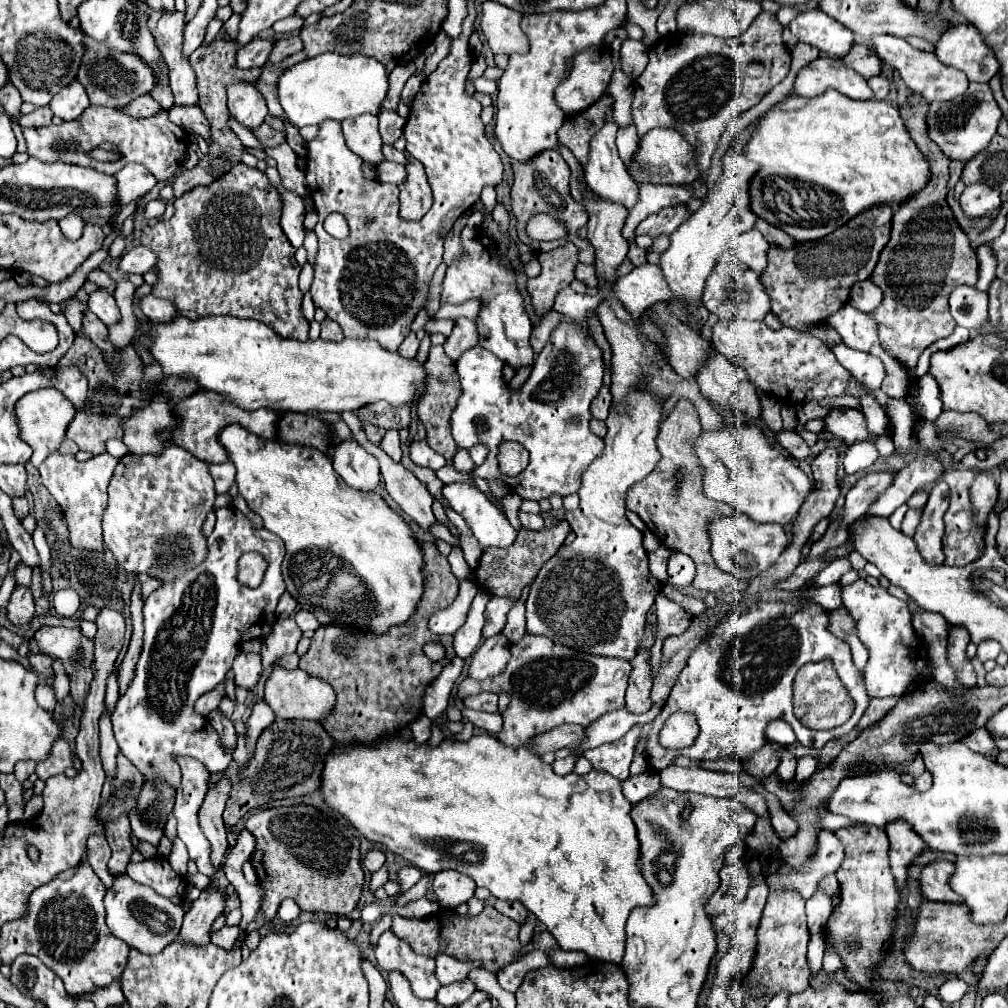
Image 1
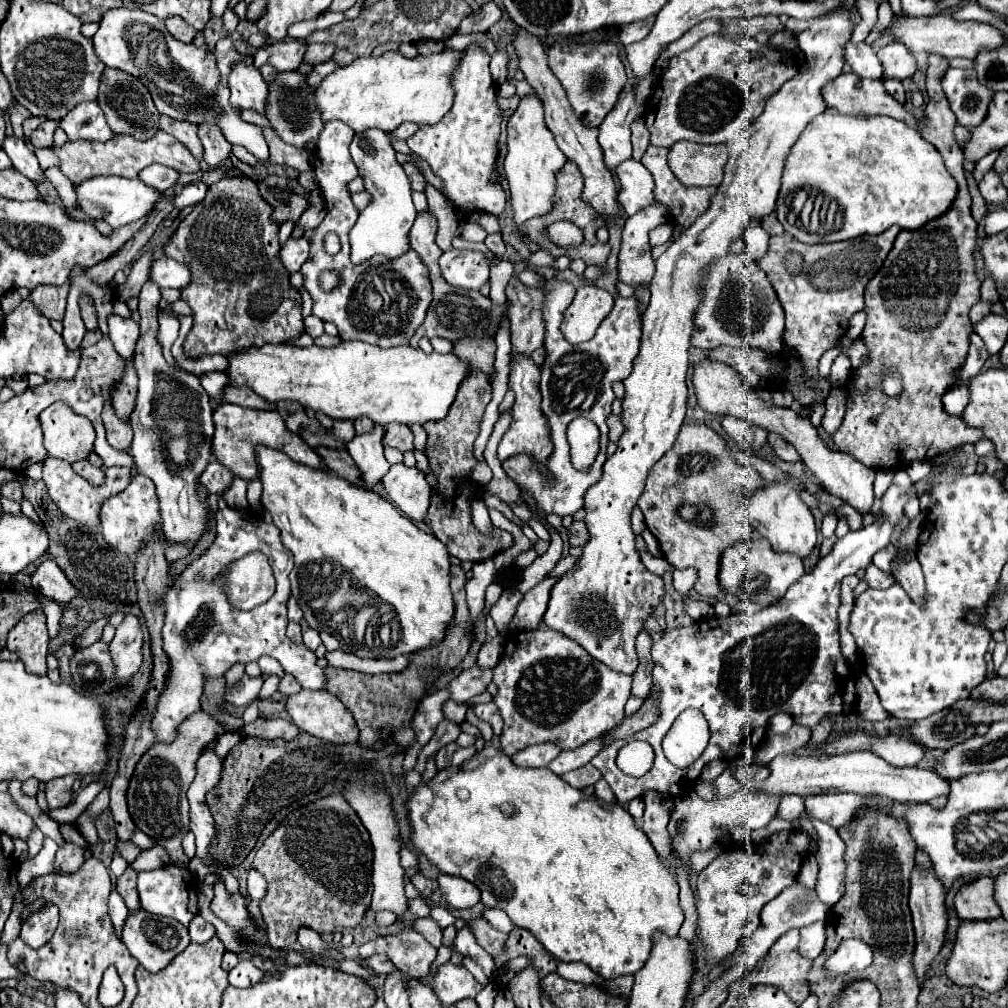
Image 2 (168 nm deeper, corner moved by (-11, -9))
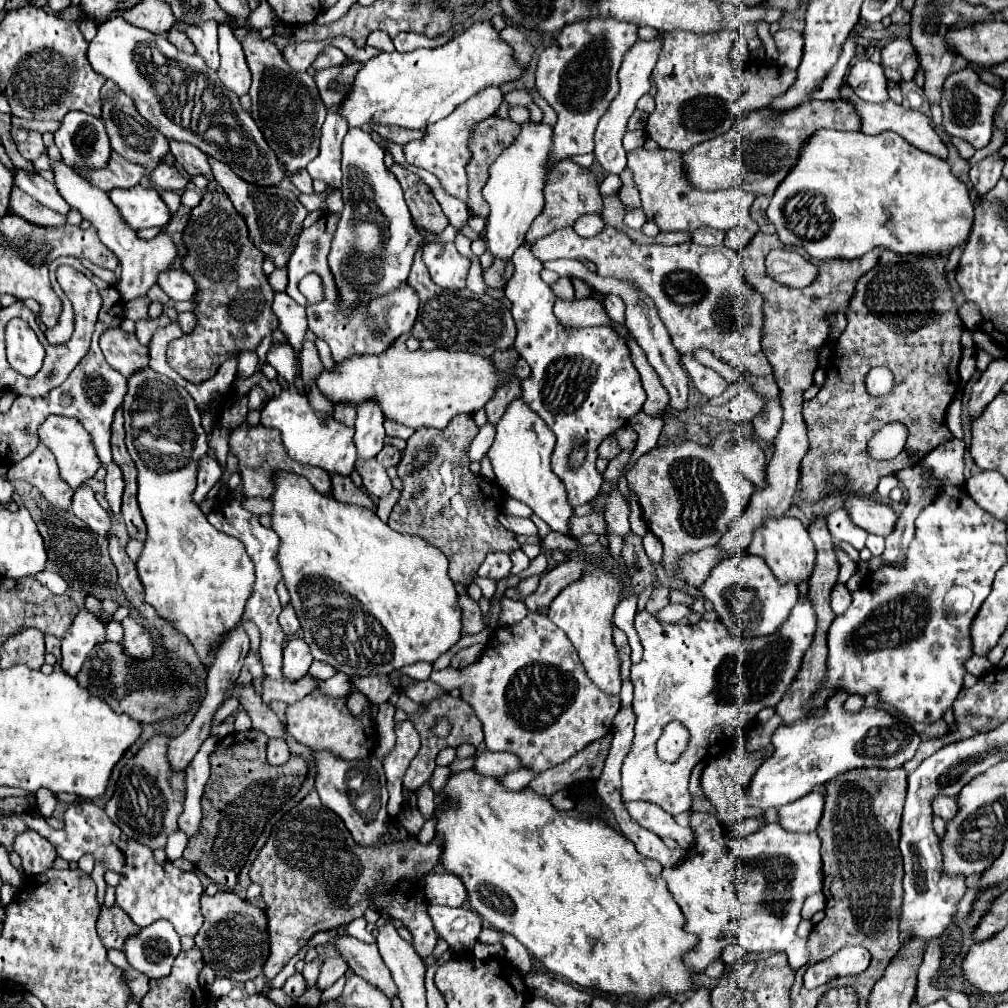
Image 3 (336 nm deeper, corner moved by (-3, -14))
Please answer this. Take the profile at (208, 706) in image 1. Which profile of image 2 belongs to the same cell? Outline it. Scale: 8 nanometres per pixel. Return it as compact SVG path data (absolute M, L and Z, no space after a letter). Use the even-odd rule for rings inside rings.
M206 711L192 713L184 723L180 723L178 735L172 743L158 743L152 745L138 761L130 785L126 789L128 799L128 813L136 827L144 831L154 843L162 845L170 859L176 865L188 865L188 857L184 857L184 851L180 849L180 841L184 839L184 833L190 831L190 805L186 791L190 783L196 777L196 761L202 753L202 749L218 739L226 729Z

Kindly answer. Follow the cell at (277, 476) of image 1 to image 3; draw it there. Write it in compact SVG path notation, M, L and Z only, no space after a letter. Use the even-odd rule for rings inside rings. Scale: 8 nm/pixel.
M278 470L276 472L276 480L274 480L274 492L272 492L272 530L280 536L280 550L276 554L276 562L280 566L284 584L290 592L290 602L292 608L296 610L296 616L300 618L300 626L302 626L302 636L306 640L306 644L310 646L310 652L316 660L326 662L330 666L334 666L338 672L344 672L348 676L370 676L370 674L390 674L392 670L398 670L402 666L408 664L416 664L420 660L426 662L434 662L440 654L444 654L448 648L452 648L458 640L460 640L460 606L458 606L458 592L454 588L454 582L448 578L448 558L434 546L430 546L428 542L424 542L418 536L410 536L410 534L400 534L396 530L392 530L386 522L382 522L378 518L378 514L374 510L356 506L356 504L344 504L338 502L332 494L320 494L314 490L314 486L298 474L292 472L284 472Z

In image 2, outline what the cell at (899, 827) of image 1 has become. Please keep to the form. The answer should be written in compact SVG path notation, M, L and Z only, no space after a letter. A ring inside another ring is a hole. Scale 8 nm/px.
M914 869L910 877L910 911L912 911L912 923L914 923L914 935L916 935L916 947L914 947L914 975L918 979L918 985L922 987L926 981L926 971L932 963L932 959L938 955L942 943L944 943L944 931L946 931L946 907L944 907L944 889L936 877L934 871L922 873L920 869Z

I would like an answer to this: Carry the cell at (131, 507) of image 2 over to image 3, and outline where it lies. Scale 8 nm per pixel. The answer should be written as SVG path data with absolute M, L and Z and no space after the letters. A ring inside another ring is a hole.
M78 488L72 498L72 512L88 524L88 528L100 536L110 534L112 528L112 512L104 510L98 500L94 498L94 492L90 488Z

